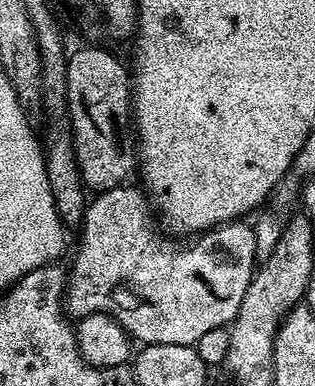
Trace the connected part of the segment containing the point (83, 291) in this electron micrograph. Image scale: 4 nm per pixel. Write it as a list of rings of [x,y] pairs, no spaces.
[[[123,184],[111,190],[103,190],[95,193],[93,197],[87,201],[86,214],[83,216],[80,223],[82,239],[79,240],[78,251],[74,254],[74,267],[69,267],[66,275],[64,309],[67,315],[74,320],[99,312],[110,314],[126,329],[131,339],[138,344],[148,346],[152,344],[184,344],[185,346],[194,346],[200,340],[200,336],[205,336],[208,332],[212,332],[212,328],[220,328],[221,326],[229,327],[230,323],[234,321],[235,316],[240,312],[240,304],[244,300],[244,292],[248,292],[248,284],[254,279],[256,259],[258,258],[254,227],[250,224],[245,226],[245,221],[235,220],[232,222],[224,222],[222,225],[216,226],[212,230],[199,233],[197,237],[195,237],[198,238],[195,242],[186,242],[190,240],[175,240],[165,233],[162,233],[163,235],[158,234],[157,228],[154,227],[154,220],[156,224],[156,218],[152,213],[152,207],[148,201],[147,195],[143,193],[137,185],[135,185],[136,187],[130,185],[131,184]]]

